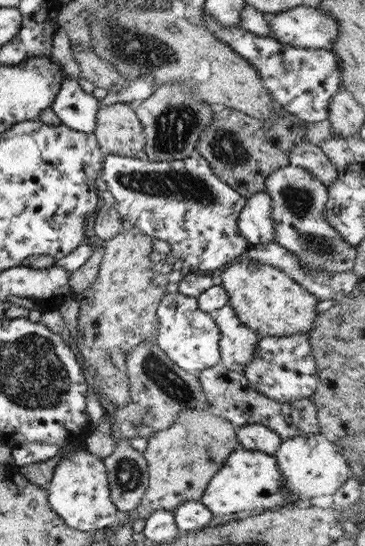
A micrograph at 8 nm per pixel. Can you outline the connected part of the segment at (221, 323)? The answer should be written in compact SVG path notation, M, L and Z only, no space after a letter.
M229 303L213 313L213 321L217 323L221 334L220 363L231 371L243 373L245 364L253 360L253 352L257 350L257 342L261 337L257 335L257 331L241 323Z

